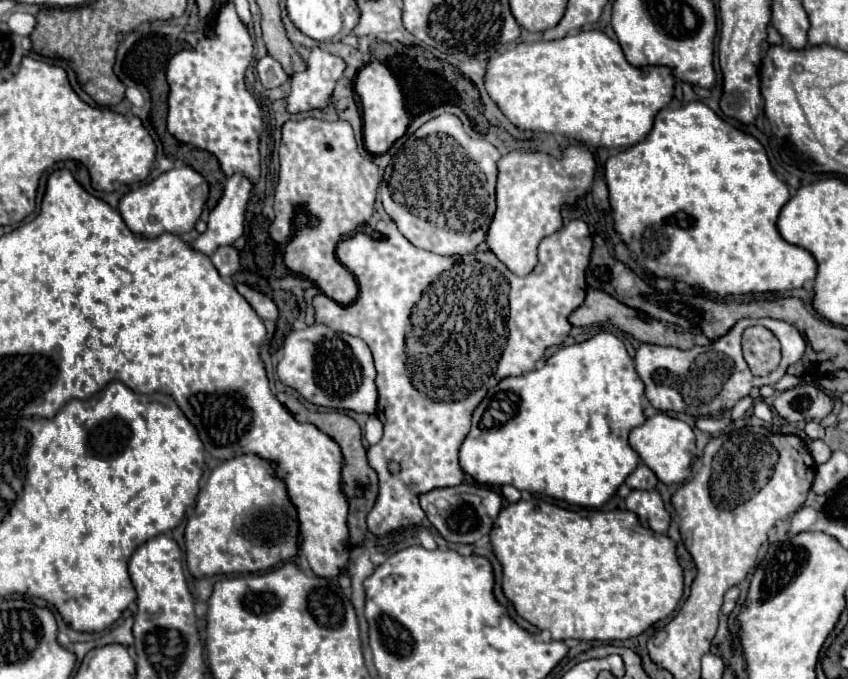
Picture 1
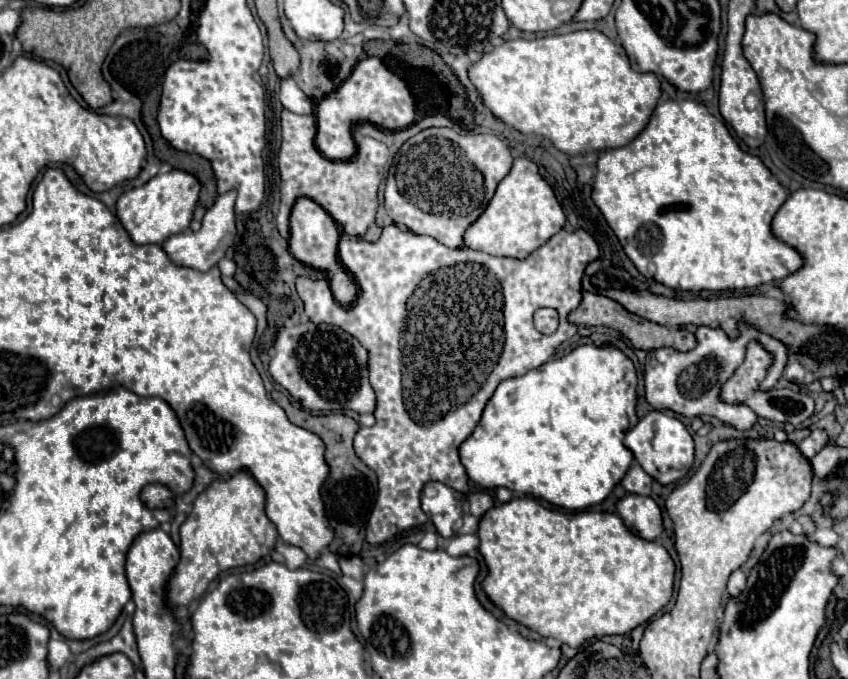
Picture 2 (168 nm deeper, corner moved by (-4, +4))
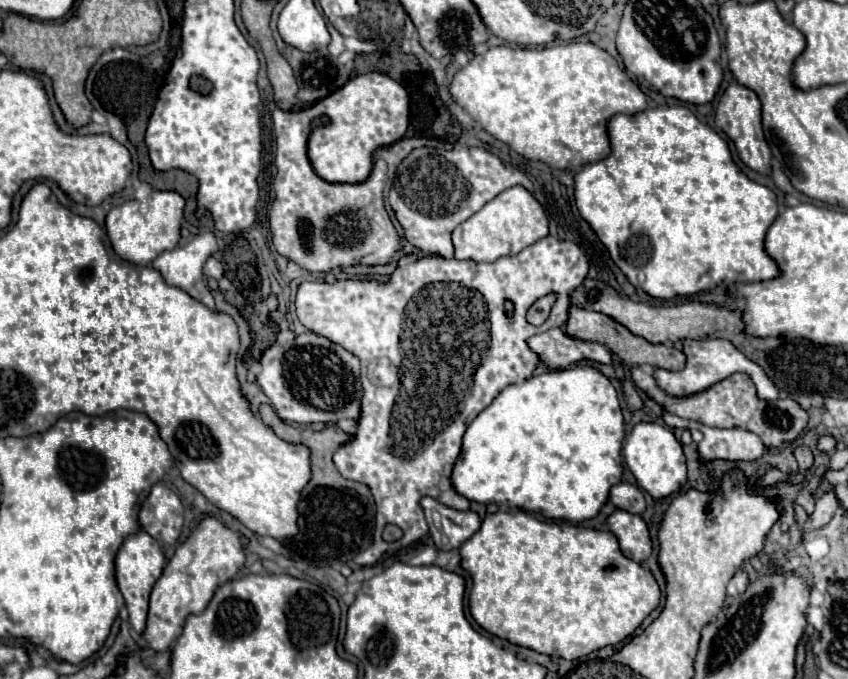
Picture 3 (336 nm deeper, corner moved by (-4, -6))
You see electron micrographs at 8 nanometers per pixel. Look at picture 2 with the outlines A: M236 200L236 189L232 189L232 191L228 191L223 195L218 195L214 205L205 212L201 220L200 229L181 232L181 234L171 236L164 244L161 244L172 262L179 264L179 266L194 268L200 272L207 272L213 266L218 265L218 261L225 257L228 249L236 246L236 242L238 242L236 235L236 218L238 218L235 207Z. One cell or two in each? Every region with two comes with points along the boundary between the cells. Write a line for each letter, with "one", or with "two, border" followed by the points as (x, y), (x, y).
A: one

